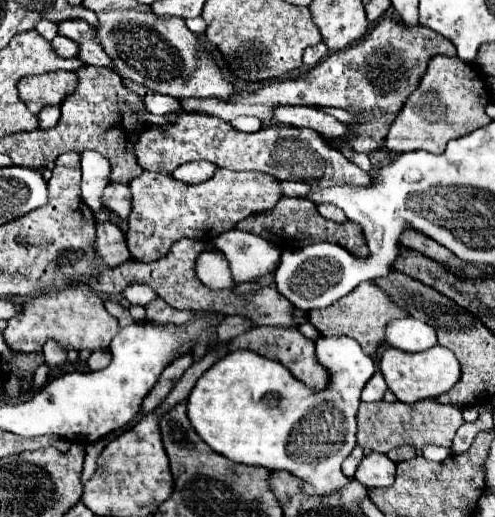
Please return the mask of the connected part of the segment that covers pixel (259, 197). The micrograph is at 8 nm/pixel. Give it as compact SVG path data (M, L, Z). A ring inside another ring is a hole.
M218 169L212 179L196 185L182 183L172 175L144 171L128 185L132 189L132 213L126 243L134 259L148 263L164 257L170 247L184 237L214 241L220 233L234 229L238 221L252 213L258 215L270 211L282 197L278 179L272 175L230 169Z

